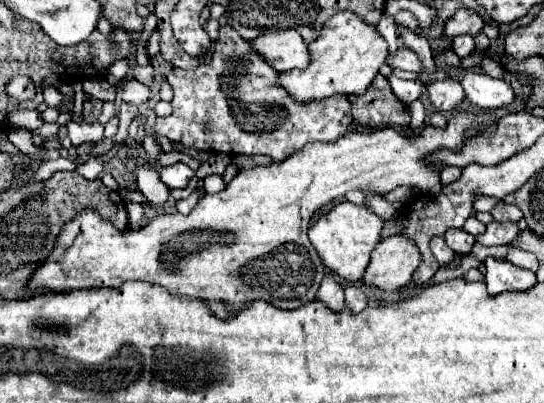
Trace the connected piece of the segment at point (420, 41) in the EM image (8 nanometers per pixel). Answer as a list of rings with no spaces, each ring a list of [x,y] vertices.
[[[399,26],[399,36],[401,36],[405,48],[411,48],[413,52],[417,52],[417,56],[421,56],[421,60],[425,60],[425,72],[433,72],[435,70],[433,68],[433,64],[435,64],[433,62],[433,50],[431,50],[427,38],[409,30],[407,26]]]

